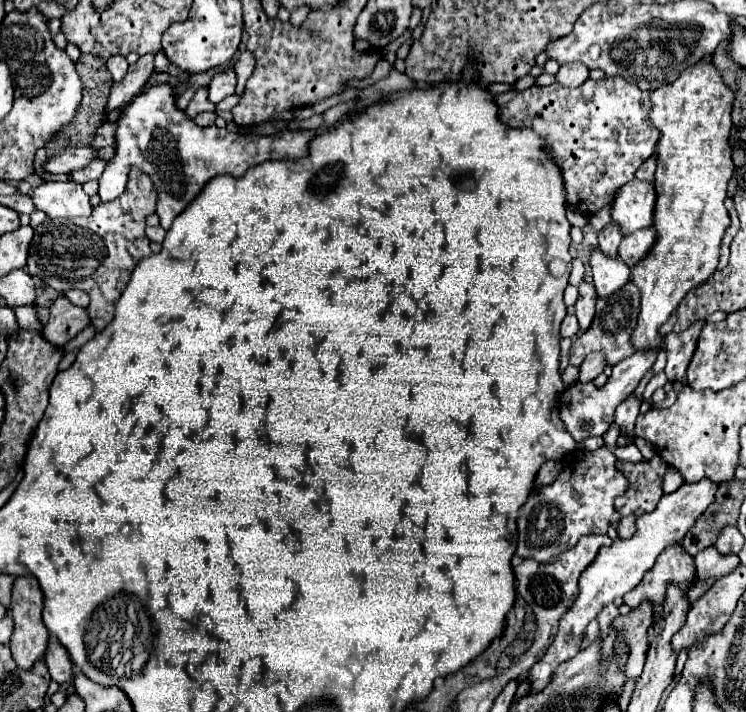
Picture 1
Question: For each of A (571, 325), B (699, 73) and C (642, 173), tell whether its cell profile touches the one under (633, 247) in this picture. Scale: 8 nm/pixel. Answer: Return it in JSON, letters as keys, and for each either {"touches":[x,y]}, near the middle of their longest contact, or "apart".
{"A":"apart","B":{"touches":[649,248]},"C":"apart"}

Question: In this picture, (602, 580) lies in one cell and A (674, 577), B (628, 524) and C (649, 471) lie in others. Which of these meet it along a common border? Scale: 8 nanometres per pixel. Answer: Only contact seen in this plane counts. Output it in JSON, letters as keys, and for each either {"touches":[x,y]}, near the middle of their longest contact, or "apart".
{"A":{"touches":[651,568]},"B":{"touches":[633,534]},"C":{"touches":[652,509]}}

